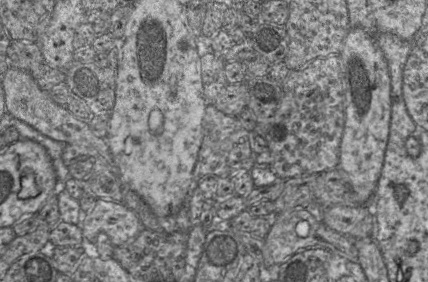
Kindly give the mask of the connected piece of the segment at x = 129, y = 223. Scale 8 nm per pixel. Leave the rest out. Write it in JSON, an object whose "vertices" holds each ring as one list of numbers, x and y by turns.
{"vertices":[[104,198,96,199,93,207,81,218,83,241,91,244,108,238,114,247,122,246,133,240,143,228,133,210,123,203]]}

